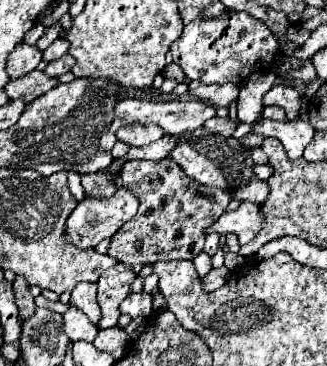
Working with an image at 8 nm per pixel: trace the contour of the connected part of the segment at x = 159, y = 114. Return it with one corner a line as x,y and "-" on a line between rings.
123,98
117,102
115,108
115,120
111,124
111,130
117,132
121,126
129,126
129,124
157,124
165,130
165,134
177,136
183,134
187,130
195,130
201,128
209,118
213,118
217,114
217,108
203,102
203,100
173,100
173,102
151,102
151,100
137,100
137,98

